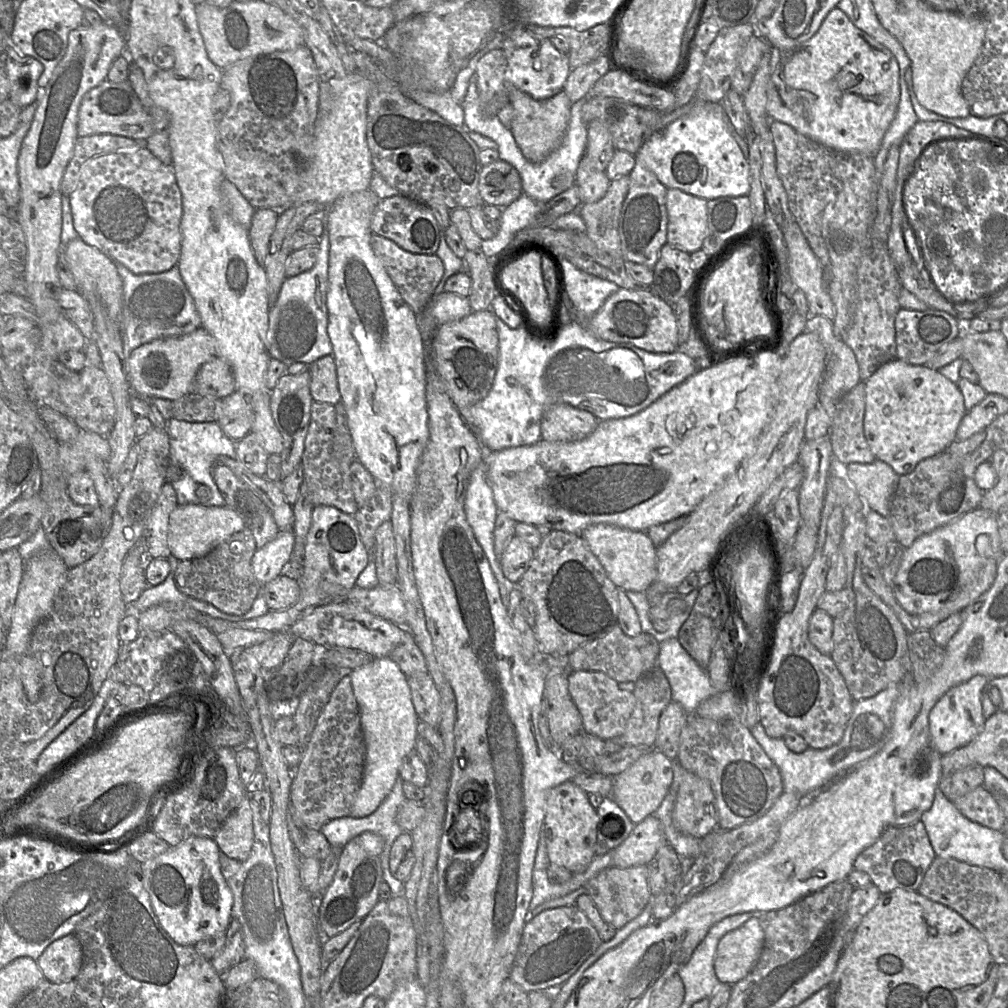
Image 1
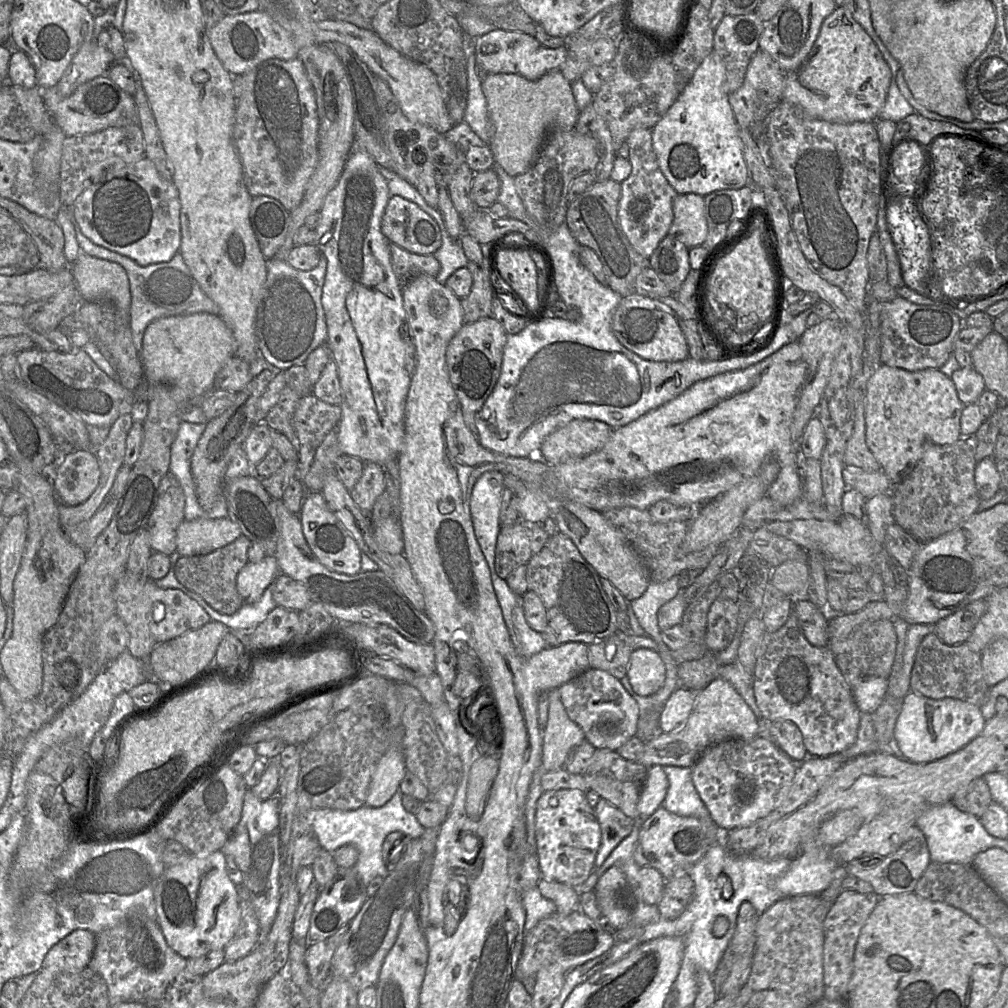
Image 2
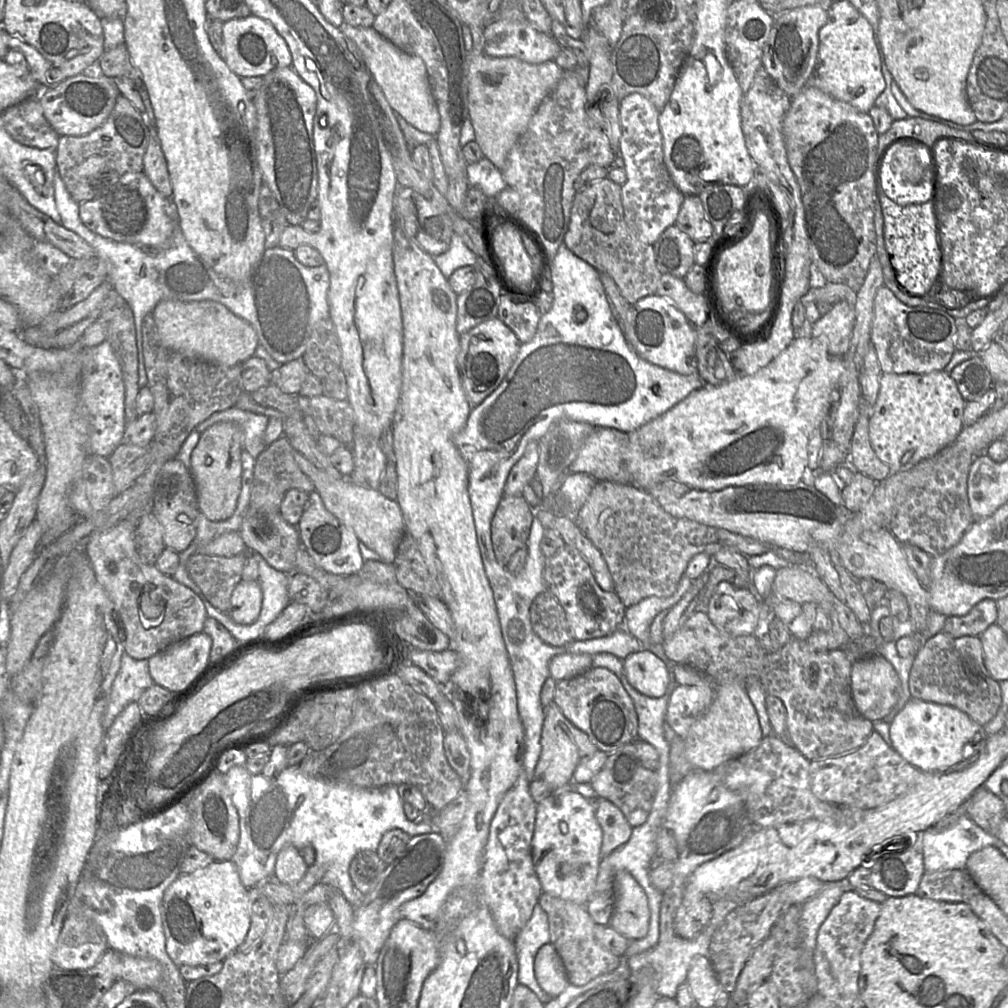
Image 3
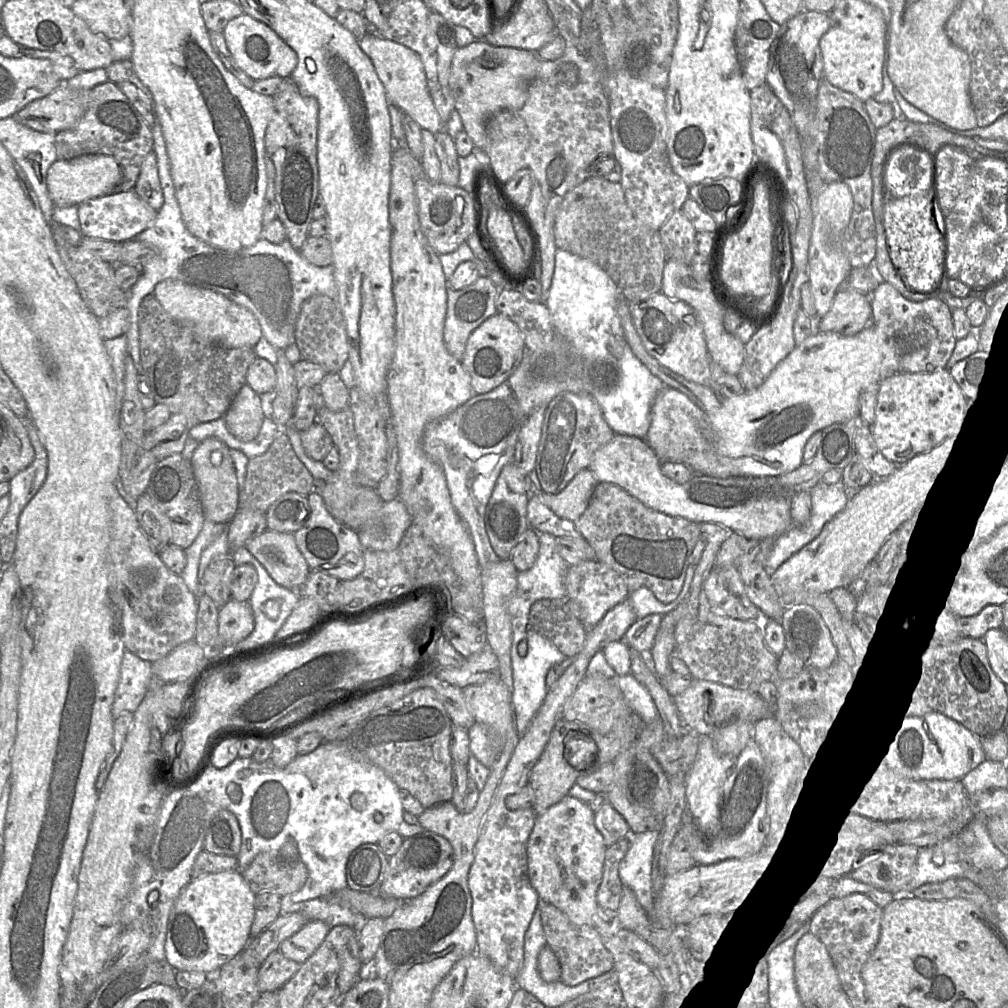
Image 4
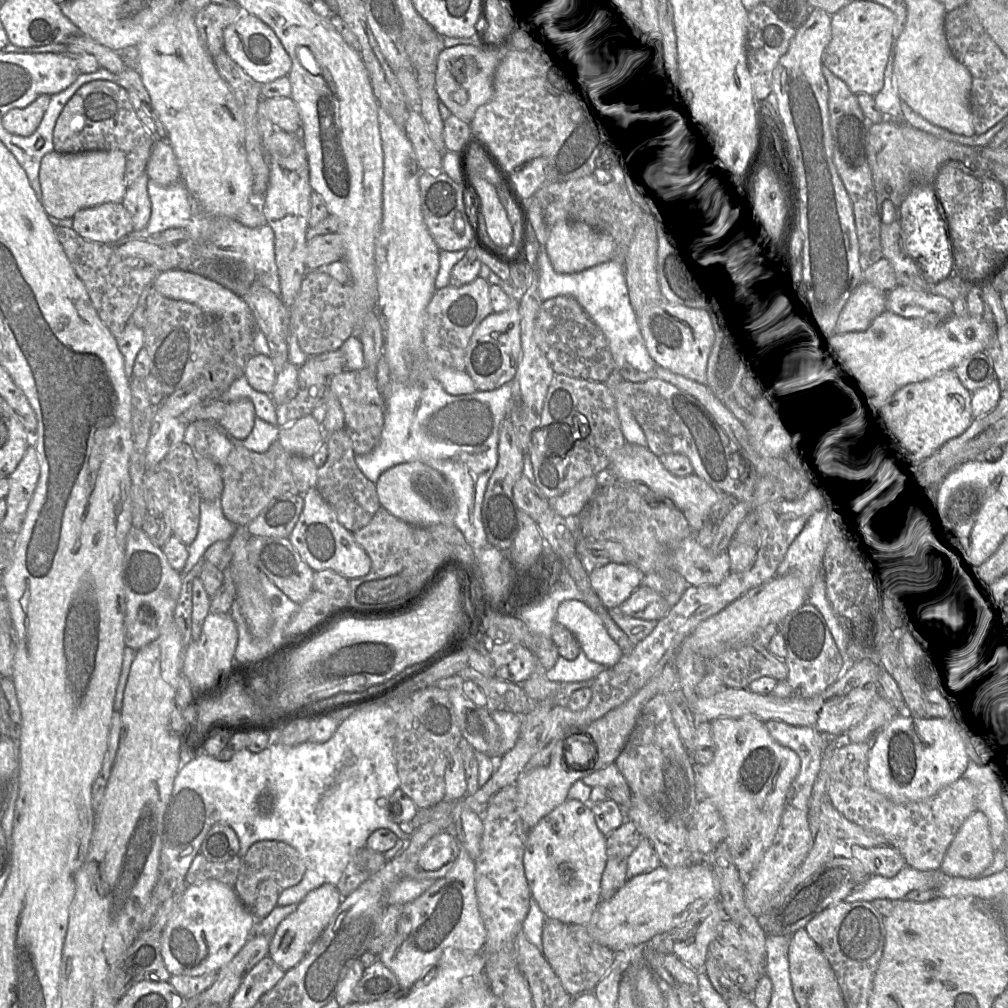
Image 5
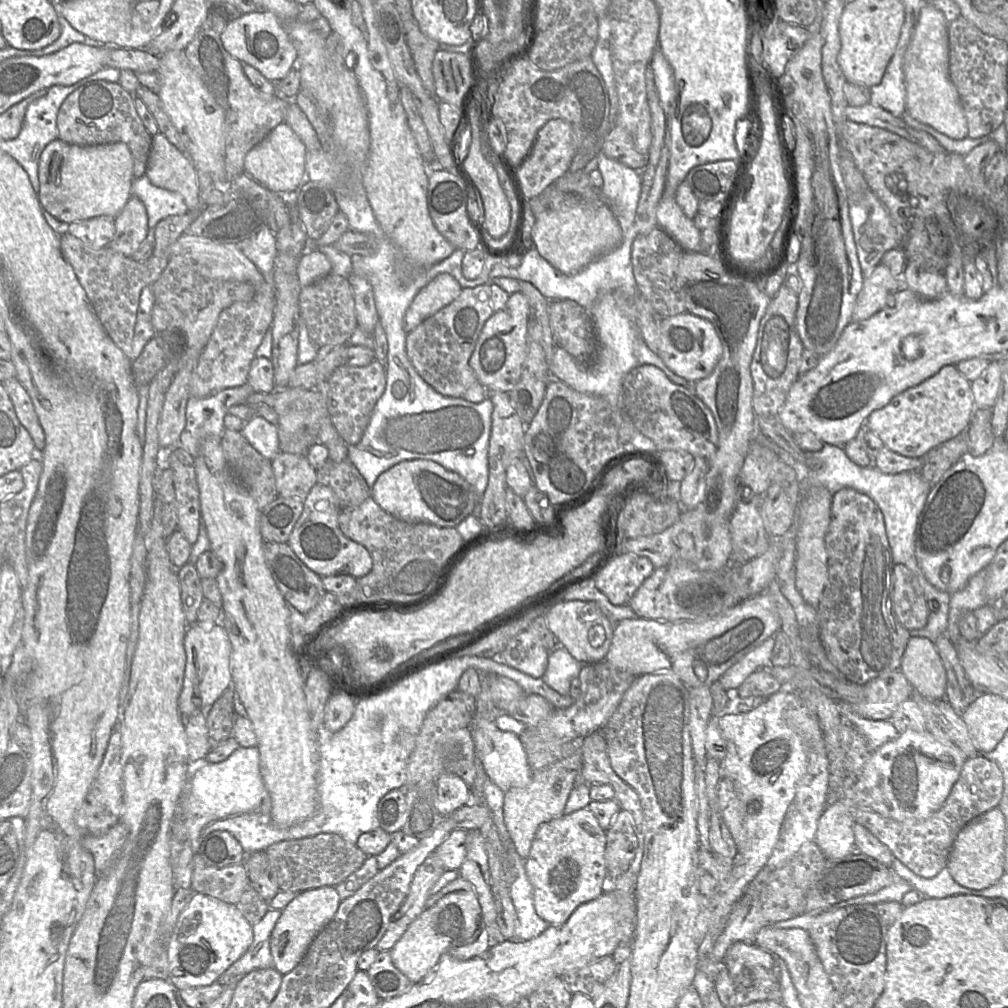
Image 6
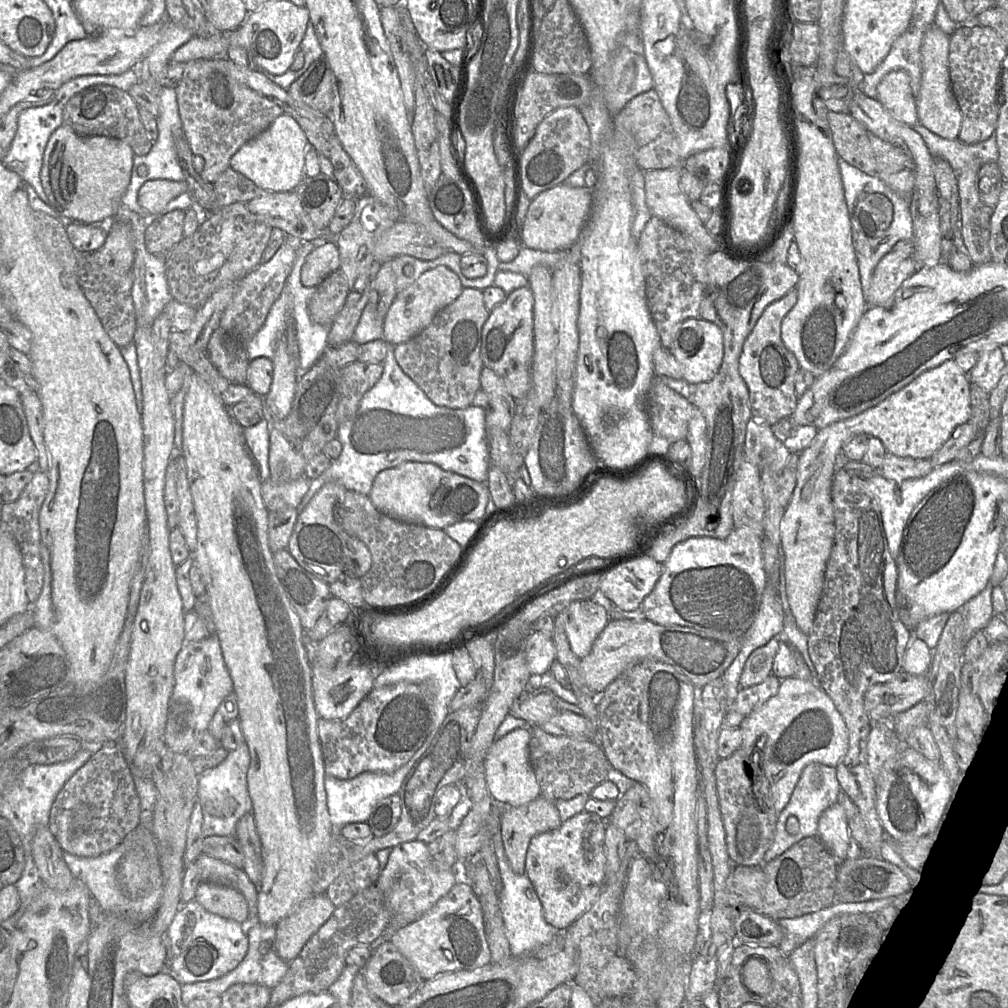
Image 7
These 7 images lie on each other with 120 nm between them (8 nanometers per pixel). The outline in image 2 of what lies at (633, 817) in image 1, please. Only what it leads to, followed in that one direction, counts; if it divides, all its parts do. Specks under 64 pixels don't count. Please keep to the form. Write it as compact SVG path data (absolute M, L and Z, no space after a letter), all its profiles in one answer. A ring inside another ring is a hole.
M654 765L648 768L637 803L637 812L640 818L649 817L662 806L667 788L668 780L663 767Z

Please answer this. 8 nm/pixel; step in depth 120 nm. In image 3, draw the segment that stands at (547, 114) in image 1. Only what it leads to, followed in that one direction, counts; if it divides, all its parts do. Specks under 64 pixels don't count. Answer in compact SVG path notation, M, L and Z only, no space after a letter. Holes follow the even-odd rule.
M467 52L469 119L475 132L475 142L485 158L502 171L507 156L527 126L541 102L554 90L563 75L554 61L531 64L516 57L491 57L484 52Z

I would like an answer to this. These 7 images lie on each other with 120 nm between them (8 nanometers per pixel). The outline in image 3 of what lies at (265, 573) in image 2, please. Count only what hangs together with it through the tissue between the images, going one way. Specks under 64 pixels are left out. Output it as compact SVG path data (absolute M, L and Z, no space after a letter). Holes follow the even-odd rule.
M241 580L232 593L228 614L237 624L253 624L260 615L262 602L263 592L259 581Z

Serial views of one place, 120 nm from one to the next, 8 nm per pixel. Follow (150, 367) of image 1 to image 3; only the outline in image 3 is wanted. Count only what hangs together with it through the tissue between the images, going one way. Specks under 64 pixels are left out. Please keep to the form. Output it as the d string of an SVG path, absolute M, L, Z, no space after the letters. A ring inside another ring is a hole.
M162 300L152 316L162 346L189 359L234 366L253 356L258 345L256 332L248 322L212 300Z

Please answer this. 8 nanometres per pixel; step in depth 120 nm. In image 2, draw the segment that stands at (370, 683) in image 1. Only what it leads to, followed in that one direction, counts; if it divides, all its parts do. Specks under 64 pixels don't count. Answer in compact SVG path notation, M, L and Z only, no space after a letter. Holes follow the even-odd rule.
M399 725L391 730L391 745L378 761L373 772L365 805L381 807L385 805L399 789L407 772L402 751L404 728Z

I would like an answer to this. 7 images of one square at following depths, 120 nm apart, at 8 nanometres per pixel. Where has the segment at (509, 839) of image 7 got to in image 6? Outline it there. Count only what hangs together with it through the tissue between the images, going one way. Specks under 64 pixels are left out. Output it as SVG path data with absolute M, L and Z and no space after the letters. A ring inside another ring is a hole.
M599 730L599 731L596 731L596 732L593 732L593 733L589 734L588 736L584 737L583 739L580 739L580 740L579 740L579 739L573 739L572 741L570 741L570 742L568 742L568 743L565 743L565 744L563 745L563 757L562 757L560 760L558 760L557 762L553 763L552 765L550 765L550 766L548 766L548 767L546 767L546 768L544 768L544 769L542 769L542 770L540 770L540 771L537 771L537 772L533 773L532 781L531 781L531 783L530 783L528 786L523 787L523 788L511 788L510 790L506 791L506 793L504 794L504 804L503 804L504 823L505 823L505 826L506 826L506 828L507 828L507 831L508 831L508 833L509 833L510 841L511 841L513 847L515 848L515 851L517 852L517 854L518 854L522 859L526 859L526 858L528 857L529 851L530 851L530 847L531 847L531 844L532 844L532 841L533 841L533 838L534 838L534 836L535 836L535 833L536 833L537 829L540 827L540 825L542 825L542 824L545 823L545 822L548 822L548 821L550 821L550 820L553 820L553 819L558 818L558 817L560 817L561 815L563 815L563 811L564 811L566 802L567 802L567 800L568 800L569 794L570 794L571 790L574 788L574 786L577 785L578 777L582 776L582 767L583 767L582 744L583 744L583 741L584 741L585 738L587 738L587 737L589 737L589 736L595 734L595 733L601 735L601 736L604 738L604 740L605 740L605 737L604 737L603 733L601 732L601 730Z

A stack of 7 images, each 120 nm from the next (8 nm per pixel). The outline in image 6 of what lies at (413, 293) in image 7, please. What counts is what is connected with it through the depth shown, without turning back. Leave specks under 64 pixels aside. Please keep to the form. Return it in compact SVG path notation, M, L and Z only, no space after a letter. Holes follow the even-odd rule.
M440 273L416 294L404 316L407 334L436 312L453 302L461 285L448 273Z

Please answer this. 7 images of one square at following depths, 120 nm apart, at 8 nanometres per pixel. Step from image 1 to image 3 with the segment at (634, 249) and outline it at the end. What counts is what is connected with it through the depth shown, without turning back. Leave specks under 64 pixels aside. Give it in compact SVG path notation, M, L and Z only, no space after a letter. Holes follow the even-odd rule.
M639 93L629 94L619 102L619 154L624 160L627 177L621 186L624 219L637 238L650 245L654 245L660 235L676 223L686 196L676 187L664 163L659 115L657 108Z

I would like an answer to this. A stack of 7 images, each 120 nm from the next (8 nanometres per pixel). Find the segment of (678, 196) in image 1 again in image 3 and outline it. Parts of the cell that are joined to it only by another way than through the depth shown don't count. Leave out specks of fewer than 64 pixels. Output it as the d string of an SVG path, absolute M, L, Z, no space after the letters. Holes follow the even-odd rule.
M686 195L675 223L694 243L710 241L713 226L698 195Z

